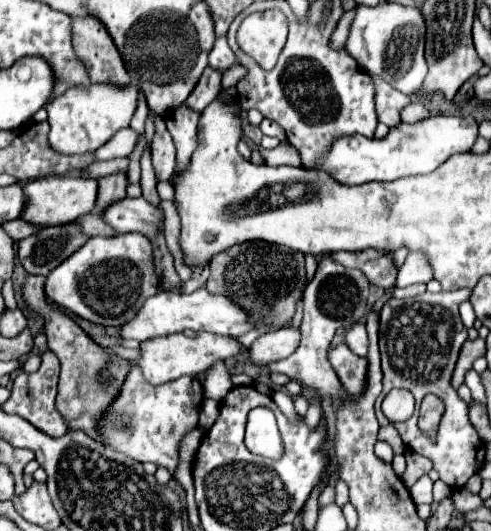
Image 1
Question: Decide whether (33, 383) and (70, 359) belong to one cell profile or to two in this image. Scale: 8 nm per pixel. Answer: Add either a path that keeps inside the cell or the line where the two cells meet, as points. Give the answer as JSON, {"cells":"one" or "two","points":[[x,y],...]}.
{"cells":"two","points":[[49,351],[54,352],[60,360],[60,378],[58,379],[58,394],[55,408],[59,411],[59,414],[63,415],[68,431]]}

